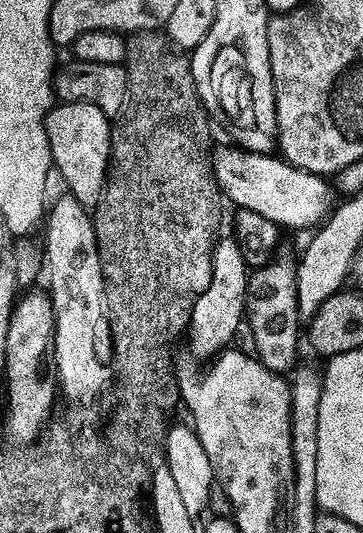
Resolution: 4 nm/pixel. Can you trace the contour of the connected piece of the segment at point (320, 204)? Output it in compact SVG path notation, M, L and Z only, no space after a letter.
M226 145L223 149L218 149L215 153L212 153L212 172L214 175L215 182L220 190L221 196L224 198L227 197L228 200L234 204L234 207L238 209L247 209L248 211L254 211L259 215L264 215L266 220L271 220L272 223L281 227L283 230L286 229L306 229L309 225L311 227L317 226L319 223L326 221L326 219L330 216L332 210L336 205L336 198L334 199L335 190L332 188L330 190L330 185L325 176L319 175L317 173L310 173L306 169L300 169L295 166L288 164L288 162L283 161L281 156L278 155L269 155L267 153L247 153L245 149L241 147L233 147Z

